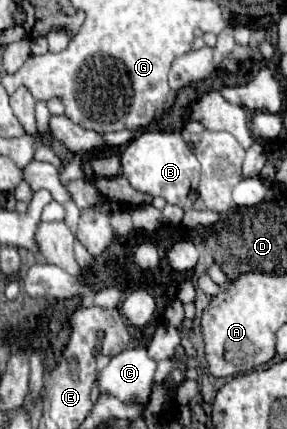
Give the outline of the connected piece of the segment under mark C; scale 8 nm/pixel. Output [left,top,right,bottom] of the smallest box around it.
[99,348,157,404]

